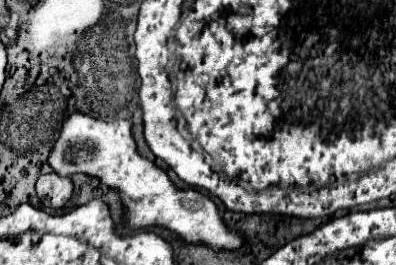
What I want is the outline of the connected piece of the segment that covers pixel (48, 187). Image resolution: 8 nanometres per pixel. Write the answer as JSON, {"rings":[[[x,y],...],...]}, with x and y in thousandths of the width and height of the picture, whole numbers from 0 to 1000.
{"rings":[[[146,653],[101,660],[96,683],[91,683],[91,728],[96,728],[106,774],[131,781],[131,789],[162,781],[162,766],[182,736],[182,706],[187,706],[182,675],[177,668],[157,668]]]}

